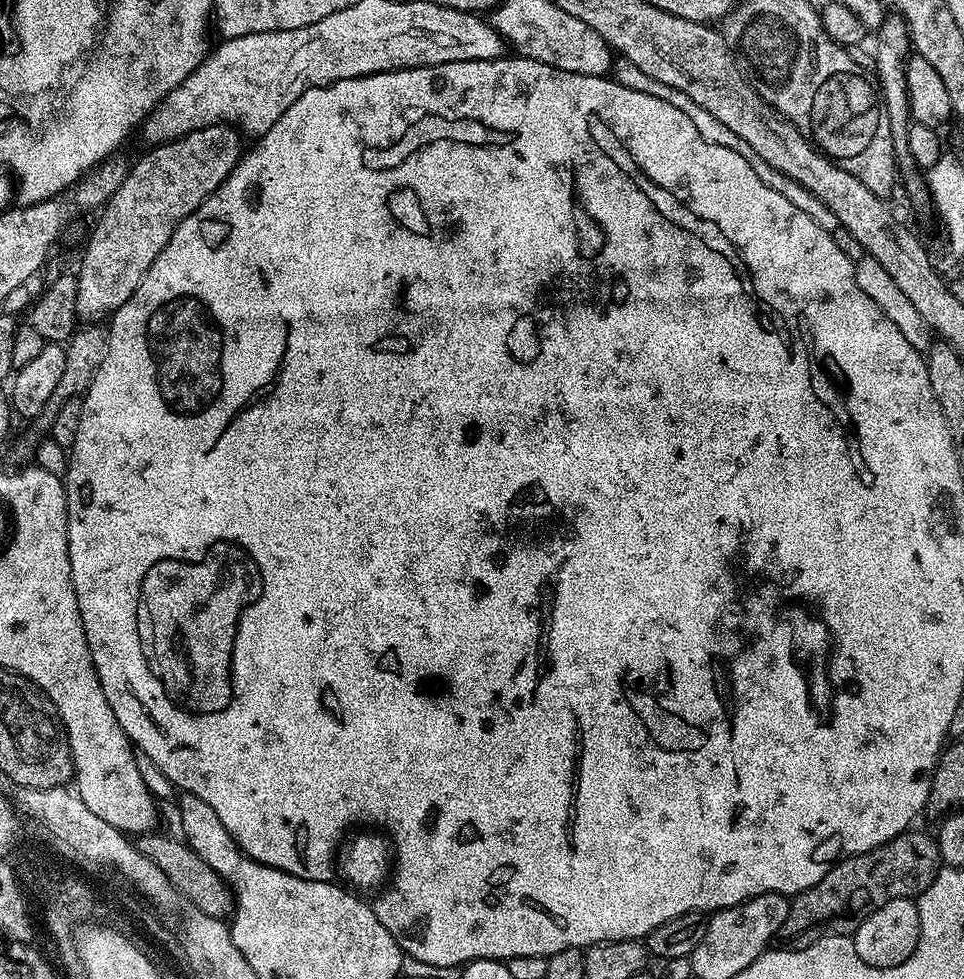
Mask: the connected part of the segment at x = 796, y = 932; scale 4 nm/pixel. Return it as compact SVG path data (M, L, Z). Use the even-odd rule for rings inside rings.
M916 831L895 836L889 844L869 852L848 856L835 864L822 882L791 897L779 939L785 940L788 946L803 946L813 944L823 936L846 936L855 932L865 918L878 910L878 906L886 906L886 902L894 898L910 900L919 897L940 873L942 861L935 835Z

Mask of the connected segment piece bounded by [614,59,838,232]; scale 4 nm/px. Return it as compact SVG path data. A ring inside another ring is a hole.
M621 59L615 65L614 78L619 84L630 90L642 90L642 94L654 94L654 98L662 98L662 102L670 102L670 106L678 106L678 110L682 110L682 114L686 114L686 118L690 118L690 122L694 122L694 126L698 126L698 134L702 134L702 138L742 154L742 158L746 158L746 162L750 162L750 166L754 166L754 174L758 174L758 178L762 178L762 182L766 182L766 186L770 186L770 190L778 190L778 194L782 194L782 198L786 198L786 202L798 206L798 210L802 210L802 214L810 214L810 218L814 218L814 222L818 222L818 226L822 226L822 230L832 232L838 227L834 213L827 206L822 206L822 202L818 202L818 198L814 198L814 194L810 194L810 190L806 190L806 186L798 186L798 182L794 182L794 178L786 178L786 174L774 170L774 166L764 162L750 146L746 146L746 142L742 142L742 138L738 138L738 134L734 134L734 130L722 126L722 122L718 122L718 118L714 118L714 114L710 114L710 110L702 110L702 106L698 106L698 102L694 102L694 98L686 98L686 94L682 94L682 90L674 90L670 86L666 86L662 82L650 78L650 74L642 74L642 70L638 70L638 66L634 66L625 59Z

